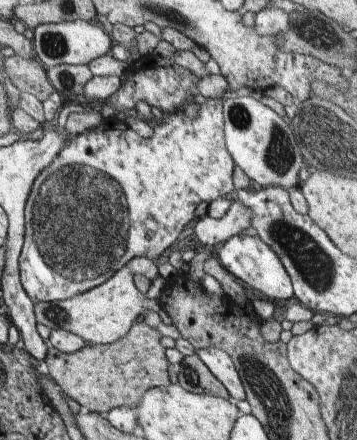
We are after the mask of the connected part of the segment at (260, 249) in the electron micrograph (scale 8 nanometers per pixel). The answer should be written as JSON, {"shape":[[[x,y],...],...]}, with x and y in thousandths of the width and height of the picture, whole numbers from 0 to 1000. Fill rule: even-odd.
{"shape":[[[655,534],[627,550],[622,561],[608,566],[605,582],[616,600],[644,623],[672,632],[695,650],[706,650],[717,659],[717,668],[739,668],[756,682],[807,682],[807,677],[824,673],[818,639],[790,593],[776,577],[768,577],[768,568],[728,545],[723,536]]]}

